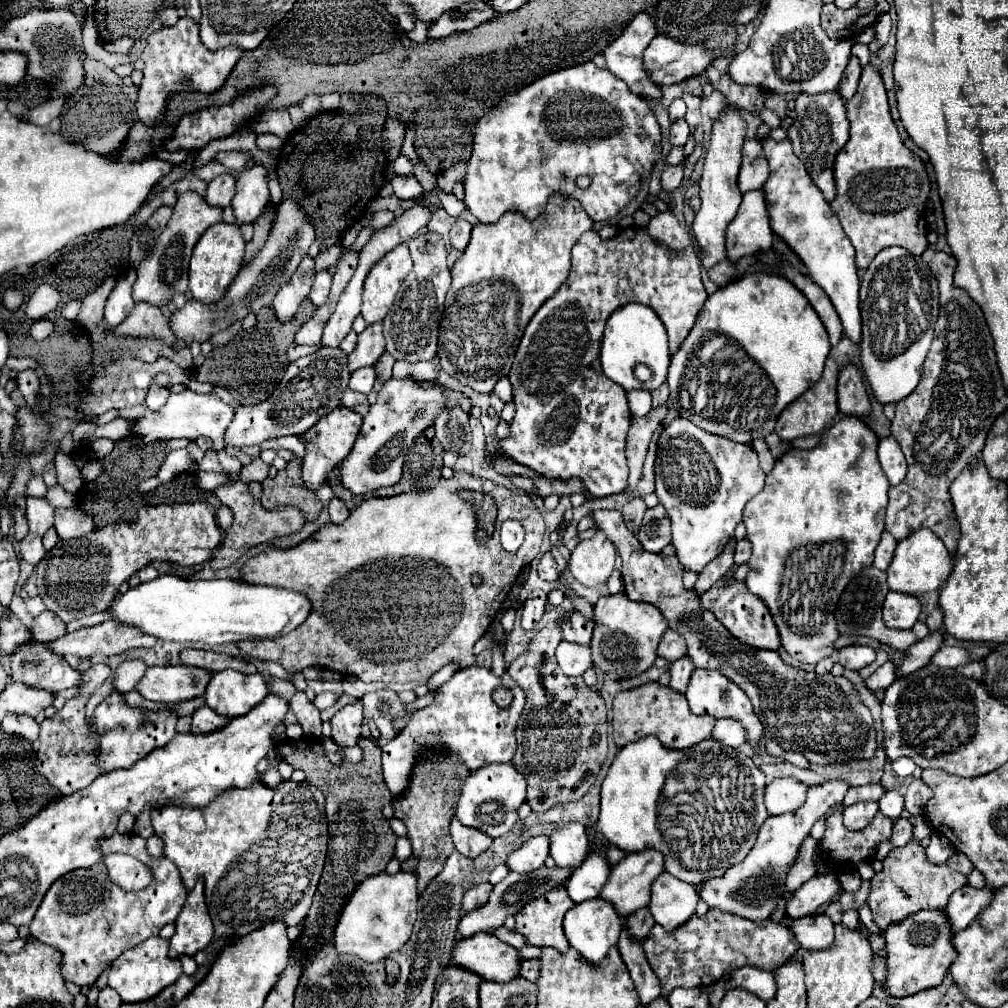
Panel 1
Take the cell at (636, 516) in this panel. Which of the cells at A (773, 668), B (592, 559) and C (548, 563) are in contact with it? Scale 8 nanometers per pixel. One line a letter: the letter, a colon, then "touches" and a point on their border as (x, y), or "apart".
A: touches (624, 523)
B: apart
C: apart

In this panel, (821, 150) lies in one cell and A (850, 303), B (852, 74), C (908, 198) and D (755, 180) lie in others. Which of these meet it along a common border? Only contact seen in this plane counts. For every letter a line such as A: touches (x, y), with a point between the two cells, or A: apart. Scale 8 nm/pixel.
A: touches (807, 171)
B: touches (840, 96)
C: touches (838, 152)
D: apart

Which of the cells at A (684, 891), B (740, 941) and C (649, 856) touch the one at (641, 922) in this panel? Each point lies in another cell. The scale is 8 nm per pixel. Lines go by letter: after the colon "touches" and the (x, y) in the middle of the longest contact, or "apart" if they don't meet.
A: touches (651, 915)
B: touches (649, 932)
C: touches (634, 912)

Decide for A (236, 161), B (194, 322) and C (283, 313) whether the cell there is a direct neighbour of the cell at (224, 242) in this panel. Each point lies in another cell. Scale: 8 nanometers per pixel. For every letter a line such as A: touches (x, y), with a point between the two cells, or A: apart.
A: apart
B: touches (224, 294)
C: apart

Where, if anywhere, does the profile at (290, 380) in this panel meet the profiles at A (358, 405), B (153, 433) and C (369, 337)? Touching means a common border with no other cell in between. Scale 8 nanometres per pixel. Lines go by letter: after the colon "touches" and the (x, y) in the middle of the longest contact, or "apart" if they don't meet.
A: touches (340, 396)
B: touches (226, 428)
C: touches (347, 364)

